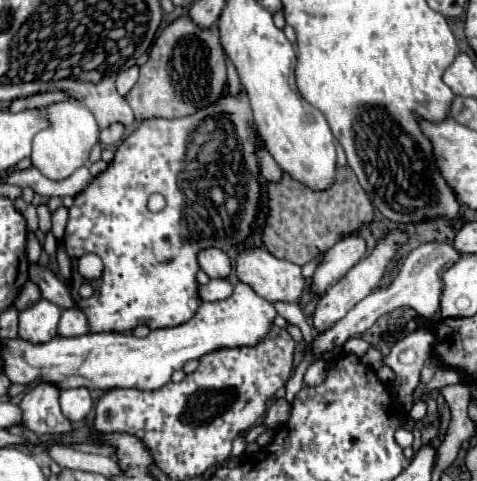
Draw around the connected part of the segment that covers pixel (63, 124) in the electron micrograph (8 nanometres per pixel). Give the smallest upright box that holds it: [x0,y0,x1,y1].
[31,100,99,180]

